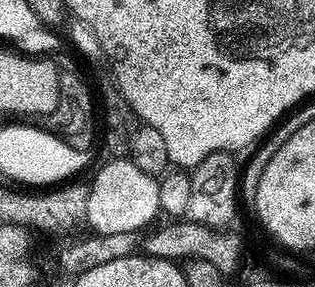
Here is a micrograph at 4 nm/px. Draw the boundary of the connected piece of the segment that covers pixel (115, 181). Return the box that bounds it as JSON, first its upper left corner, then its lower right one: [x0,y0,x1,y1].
[87,159,161,234]

